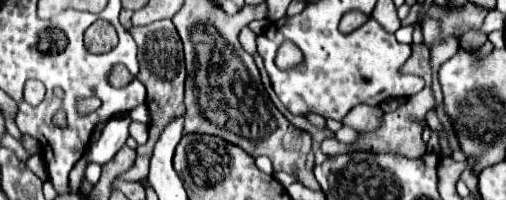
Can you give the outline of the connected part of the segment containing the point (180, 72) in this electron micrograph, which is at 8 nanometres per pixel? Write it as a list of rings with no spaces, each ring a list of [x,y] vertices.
[[[170,19],[164,21],[154,21],[146,27],[132,27],[130,29],[136,45],[138,45],[138,63],[140,63],[140,73],[138,79],[144,83],[148,97],[146,97],[146,105],[150,109],[152,115],[152,123],[150,123],[150,137],[146,145],[140,145],[136,163],[130,171],[126,171],[124,175],[120,175],[120,179],[124,181],[144,181],[146,173],[148,173],[148,163],[152,157],[152,149],[154,143],[158,141],[160,131],[164,129],[164,125],[176,117],[184,113],[184,79],[186,79],[186,69],[184,69],[184,53],[182,53],[182,41],[176,33],[176,27]]]

